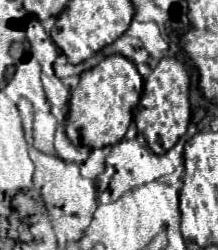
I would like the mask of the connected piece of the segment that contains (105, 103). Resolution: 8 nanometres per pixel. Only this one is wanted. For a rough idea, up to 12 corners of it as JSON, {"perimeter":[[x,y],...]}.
{"perimeter":[[121,54],[81,72],[67,138],[107,148],[123,140],[143,92]]}

